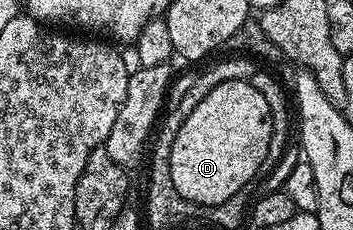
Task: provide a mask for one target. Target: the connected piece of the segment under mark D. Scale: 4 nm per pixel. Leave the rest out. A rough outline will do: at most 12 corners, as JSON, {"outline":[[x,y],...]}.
{"outline":[[224,78],[185,117],[170,172],[221,205],[268,162],[269,101]]}

